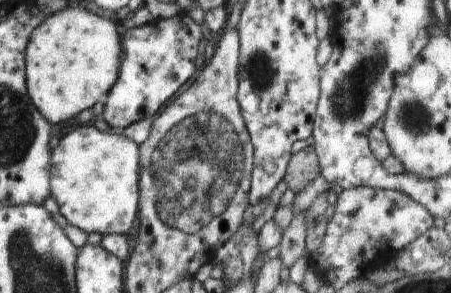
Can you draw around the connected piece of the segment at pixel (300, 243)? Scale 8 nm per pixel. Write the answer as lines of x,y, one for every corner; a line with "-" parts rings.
306,211
294,214
291,223
284,229
282,240
279,242
279,258
283,265
290,265
306,253

